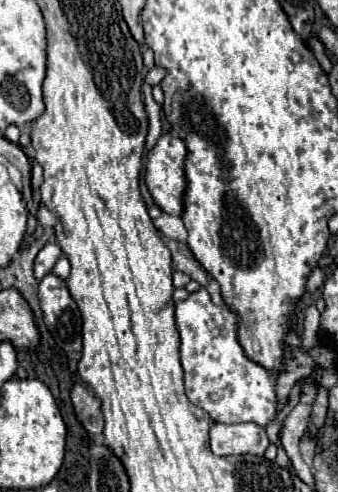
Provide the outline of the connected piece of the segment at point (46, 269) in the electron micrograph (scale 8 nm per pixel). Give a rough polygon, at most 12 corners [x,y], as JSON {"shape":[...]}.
{"shape":[[46,243],[36,255],[34,277],[42,279],[54,269],[62,251]]}

